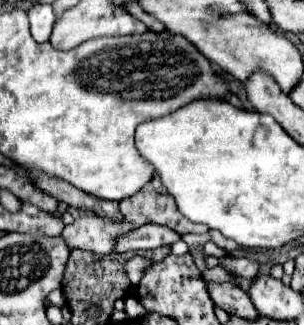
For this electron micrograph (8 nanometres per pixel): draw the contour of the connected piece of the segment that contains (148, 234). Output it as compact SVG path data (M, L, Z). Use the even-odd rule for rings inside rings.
M147 224L139 226L135 230L129 230L125 234L119 234L115 238L115 252L137 252L137 250L153 250L165 244L175 244L181 236L173 230L167 230L167 226L159 224Z

